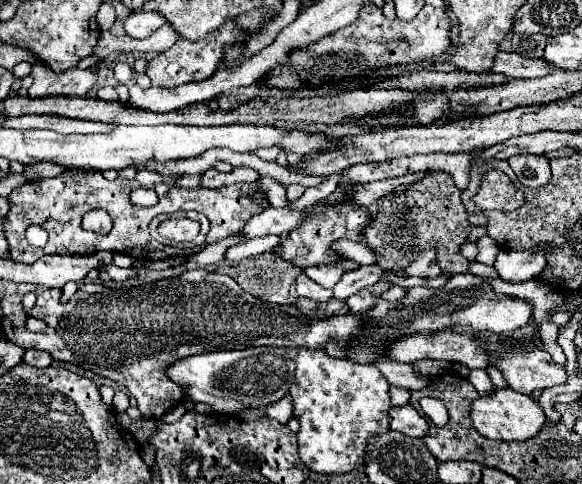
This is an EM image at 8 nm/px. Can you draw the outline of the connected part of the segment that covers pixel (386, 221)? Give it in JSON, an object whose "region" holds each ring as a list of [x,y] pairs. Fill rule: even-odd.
{"region":[[[429,170],[425,178],[409,186],[399,196],[385,196],[377,202],[377,214],[373,224],[365,232],[365,244],[375,250],[377,264],[387,270],[401,272],[423,248],[437,250],[437,262],[445,274],[467,272],[471,266],[459,252],[459,246],[467,242],[471,226],[467,222],[467,210],[461,204],[461,194],[447,172]]]}

